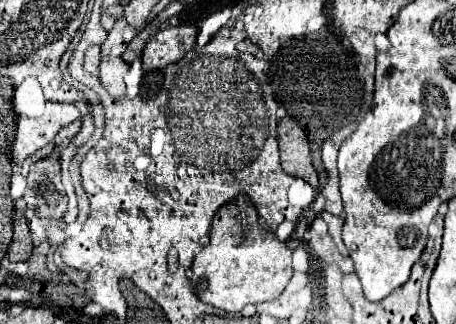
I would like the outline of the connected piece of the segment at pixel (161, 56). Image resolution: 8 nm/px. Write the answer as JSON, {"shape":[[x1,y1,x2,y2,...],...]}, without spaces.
{"shape":[[179,24,159,30,143,50,143,68,157,70,165,68,171,62,183,58,197,40,197,26,195,24]]}

